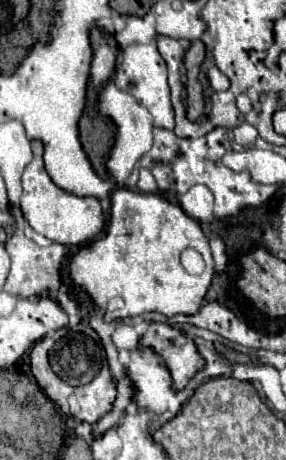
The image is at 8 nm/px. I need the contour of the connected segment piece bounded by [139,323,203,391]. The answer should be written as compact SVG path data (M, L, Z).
M149 323L149 329L139 339L139 351L155 351L163 357L171 373L173 389L183 389L189 379L203 369L203 359L197 353L193 339L165 323Z

